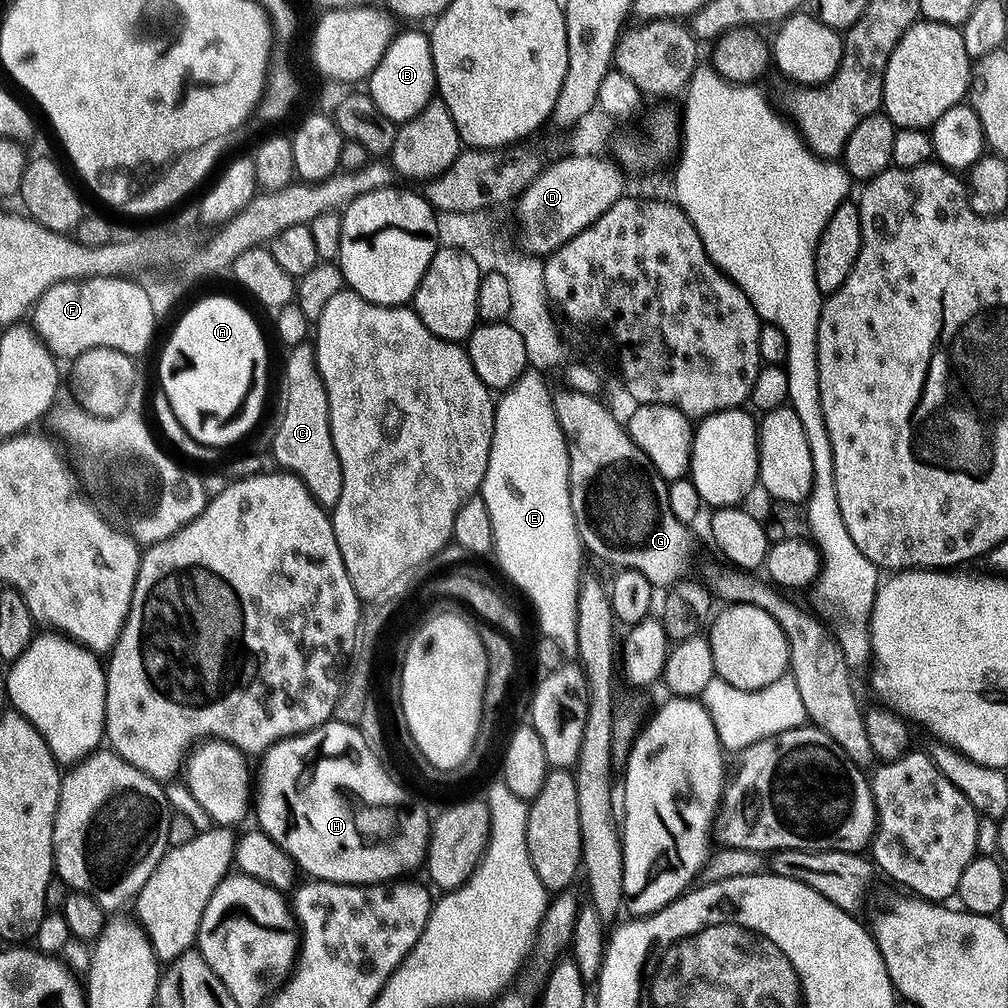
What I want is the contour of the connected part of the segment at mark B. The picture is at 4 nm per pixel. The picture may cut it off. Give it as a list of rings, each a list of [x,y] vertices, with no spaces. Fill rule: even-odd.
[[[400,32],[393,35],[382,62],[373,70],[366,81],[366,91],[372,100],[386,114],[386,118],[403,122],[414,118],[436,92],[436,71],[432,61],[432,42],[420,32]]]

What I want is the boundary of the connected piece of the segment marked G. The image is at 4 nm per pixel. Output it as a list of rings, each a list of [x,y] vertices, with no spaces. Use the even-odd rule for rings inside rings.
[[[561,387],[553,391],[553,410],[558,426],[568,447],[568,485],[570,506],[574,510],[574,522],[578,526],[580,543],[589,553],[600,560],[613,564],[613,569],[629,568],[646,574],[653,586],[667,586],[689,575],[688,563],[692,560],[692,536],[689,525],[674,518],[668,497],[669,481],[657,474],[652,463],[638,450],[628,436],[627,427],[616,421],[615,416],[604,406],[602,399],[574,389]]]

